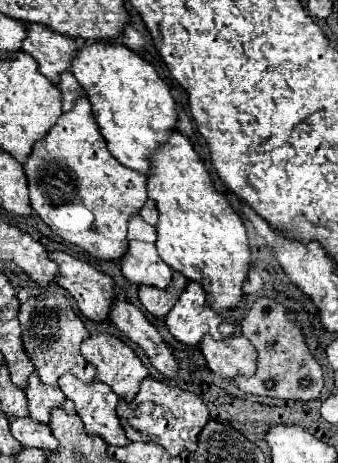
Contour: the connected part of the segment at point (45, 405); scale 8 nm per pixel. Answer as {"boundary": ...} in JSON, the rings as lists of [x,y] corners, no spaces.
{"boundary":[[[31,374],[27,380],[27,388],[25,388],[27,400],[29,400],[29,416],[37,422],[49,422],[49,412],[51,408],[57,408],[63,404],[65,396],[61,388],[51,388],[49,384],[43,384],[39,380],[39,376]]]}

